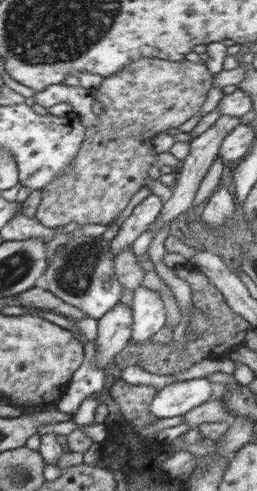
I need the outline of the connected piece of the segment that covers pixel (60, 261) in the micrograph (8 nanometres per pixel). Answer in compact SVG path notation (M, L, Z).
M79 232L78 236L63 247L54 259L47 262L44 280L56 300L62 300L82 310L88 317L99 320L120 301L122 284L114 270L114 259L109 252L110 241L88 238Z

